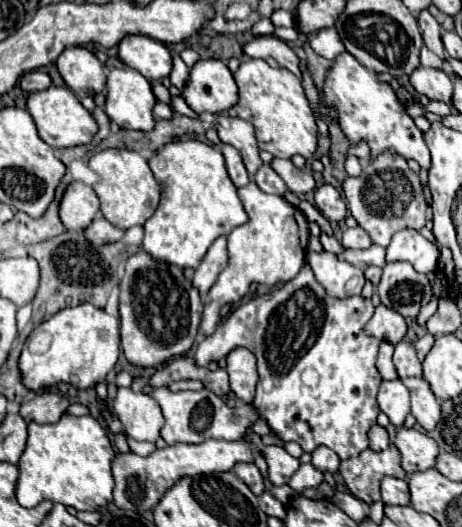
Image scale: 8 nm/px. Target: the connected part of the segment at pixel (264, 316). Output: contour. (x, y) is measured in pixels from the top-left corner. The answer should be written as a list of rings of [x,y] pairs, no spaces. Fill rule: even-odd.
[[[305,265],[299,275],[281,287],[251,297],[237,305],[215,329],[213,335],[205,337],[195,351],[195,361],[199,365],[207,365],[209,361],[219,361],[235,347],[245,347],[257,357],[259,383],[253,399],[253,407],[259,417],[263,417],[271,431],[281,441],[295,441],[303,447],[303,451],[311,453],[317,445],[327,445],[333,449],[341,461],[359,455],[367,449],[367,429],[375,423],[379,405],[377,405],[377,389],[379,389],[379,371],[375,367],[379,339],[365,333],[365,325],[373,315],[371,299],[363,295],[337,299],[331,297],[325,287],[315,279],[309,265]]]

